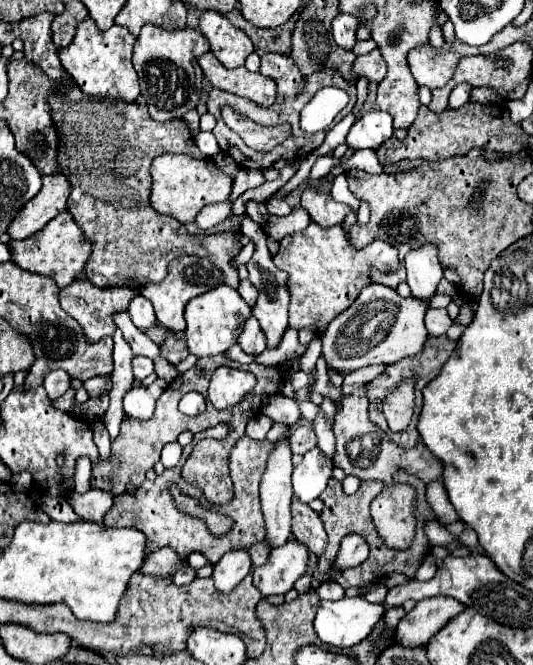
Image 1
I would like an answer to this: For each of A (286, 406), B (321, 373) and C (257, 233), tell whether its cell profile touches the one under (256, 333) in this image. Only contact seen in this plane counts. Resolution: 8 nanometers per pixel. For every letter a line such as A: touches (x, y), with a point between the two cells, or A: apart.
A: apart
B: apart
C: touches (262, 329)

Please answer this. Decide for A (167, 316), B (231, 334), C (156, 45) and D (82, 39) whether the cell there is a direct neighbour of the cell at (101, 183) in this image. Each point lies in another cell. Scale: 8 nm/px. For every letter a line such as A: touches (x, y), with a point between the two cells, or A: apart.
A: touches (181, 256)
B: touches (230, 286)
C: touches (155, 120)
D: touches (104, 97)

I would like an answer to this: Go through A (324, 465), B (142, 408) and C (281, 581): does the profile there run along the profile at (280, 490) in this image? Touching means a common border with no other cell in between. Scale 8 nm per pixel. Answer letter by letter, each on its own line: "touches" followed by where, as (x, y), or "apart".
A: touches (291, 483)
B: apart
C: touches (278, 546)

